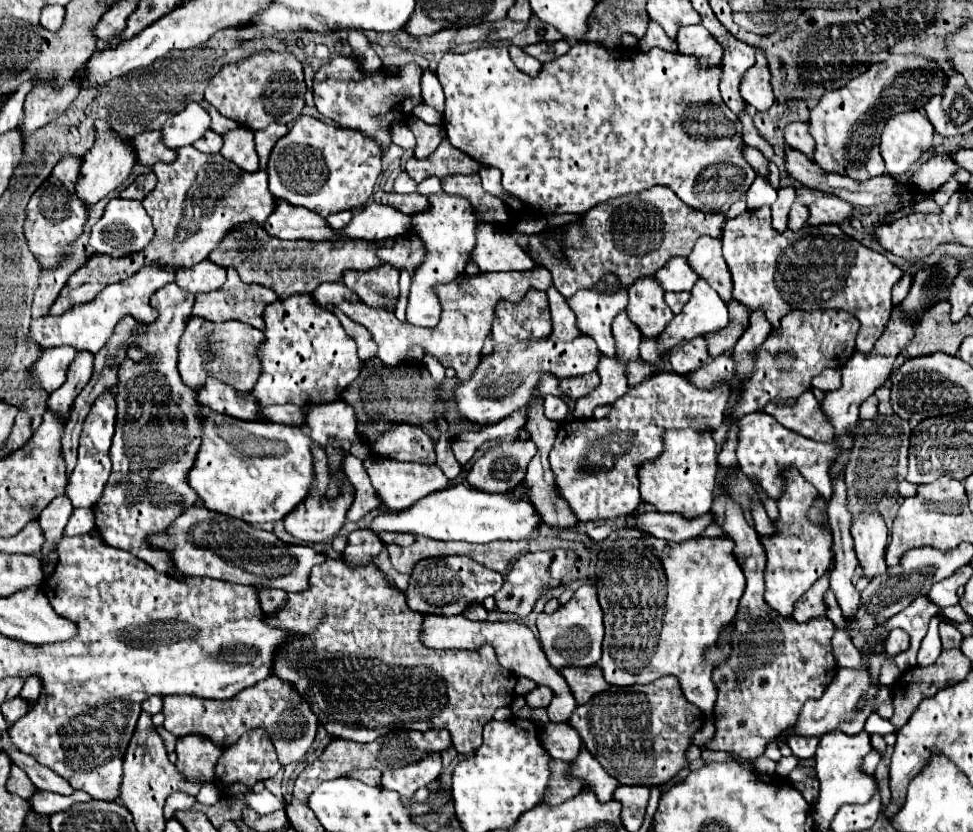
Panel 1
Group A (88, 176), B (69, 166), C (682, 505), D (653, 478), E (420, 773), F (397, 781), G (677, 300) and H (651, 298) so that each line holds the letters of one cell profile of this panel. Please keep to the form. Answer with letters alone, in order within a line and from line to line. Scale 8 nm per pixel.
A
B
C D
E F
G
H

